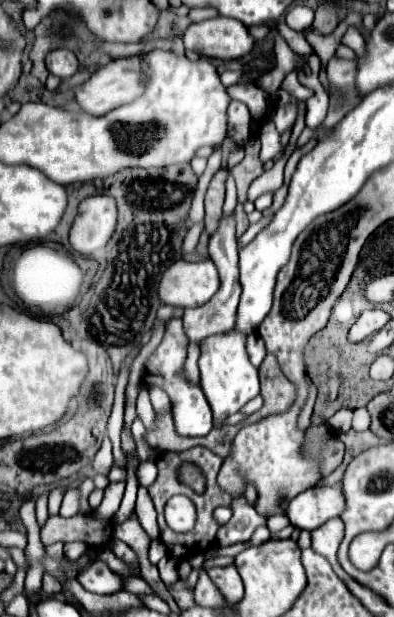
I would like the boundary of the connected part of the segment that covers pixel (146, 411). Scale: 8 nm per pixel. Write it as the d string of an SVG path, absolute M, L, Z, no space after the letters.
M139 382L139 396L137 396L137 414L141 416L145 428L151 428L153 426L153 420L155 420L155 412L153 412L153 406L149 402L149 390L143 382Z

